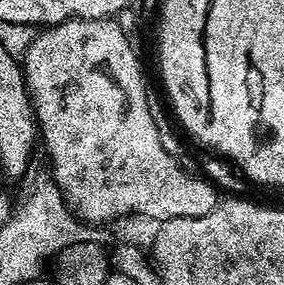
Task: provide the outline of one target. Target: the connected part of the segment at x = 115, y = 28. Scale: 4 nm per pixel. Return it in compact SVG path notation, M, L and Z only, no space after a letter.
M114 17L69 19L39 30L21 56L22 74L30 91L40 143L46 146L46 155L50 158L48 174L71 211L83 223L110 223L125 215L143 215L153 221L204 217L204 213L218 206L219 192L209 179L189 175L166 152L154 111L150 108L150 99L146 96L142 63L130 44L130 38Z

